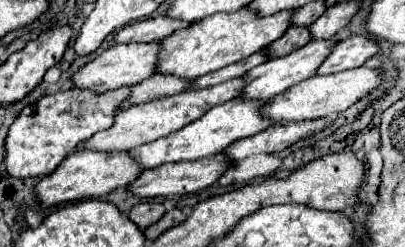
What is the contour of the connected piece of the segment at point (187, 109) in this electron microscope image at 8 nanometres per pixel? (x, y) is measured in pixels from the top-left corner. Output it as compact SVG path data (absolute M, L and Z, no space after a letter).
M234 79L234 81L226 81L222 85L210 87L210 89L198 89L198 91L184 91L178 95L170 95L170 97L162 97L158 101L150 101L150 103L142 103L142 105L132 105L132 107L122 107L116 115L114 115L114 125L106 131L94 133L90 139L82 141L78 145L78 149L90 149L90 151L102 151L102 153L110 153L110 151L128 151L134 145L144 145L148 141L154 141L158 137L166 137L182 127L186 127L190 121L196 121L198 117L202 117L202 113L206 113L208 109L212 109L218 103L230 101L236 95L240 95L244 81L242 79Z

